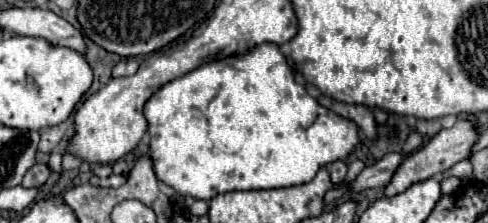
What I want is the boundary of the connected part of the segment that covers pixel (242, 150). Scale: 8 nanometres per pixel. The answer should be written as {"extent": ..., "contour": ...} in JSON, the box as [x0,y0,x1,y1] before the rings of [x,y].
{"extent":[145,44,359,200],"contour":[[[259,44],[245,54],[237,56],[227,56],[221,60],[207,62],[191,72],[187,72],[181,78],[175,78],[161,86],[147,102],[145,102],[145,118],[147,118],[147,132],[151,136],[149,150],[151,150],[151,160],[153,160],[153,170],[159,180],[163,180],[167,186],[171,186],[175,192],[183,196],[193,196],[197,200],[211,200],[217,194],[229,192],[229,190],[271,190],[271,188],[285,188],[285,186],[299,186],[317,174],[317,170],[325,164],[331,164],[333,160],[345,160],[349,152],[355,148],[359,142],[359,128],[353,120],[347,120],[327,108],[323,108],[315,98],[307,94],[307,90],[293,80],[293,72],[285,62],[285,56],[279,52],[277,44]]]}

